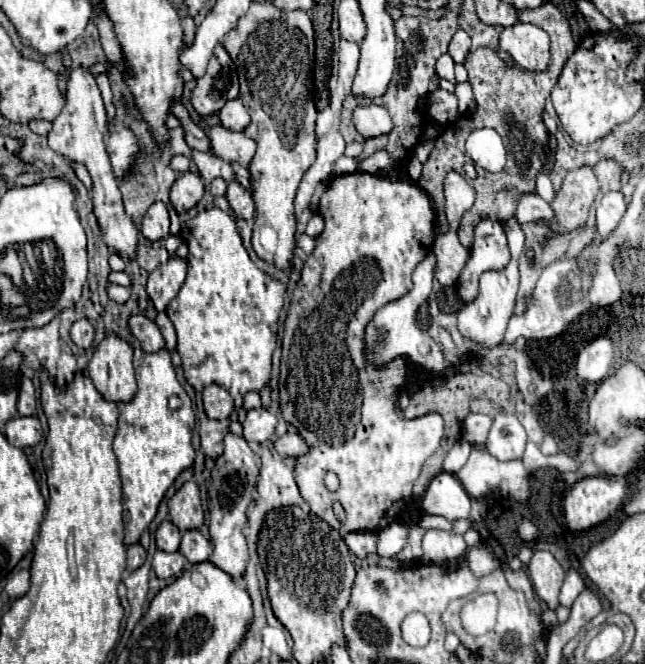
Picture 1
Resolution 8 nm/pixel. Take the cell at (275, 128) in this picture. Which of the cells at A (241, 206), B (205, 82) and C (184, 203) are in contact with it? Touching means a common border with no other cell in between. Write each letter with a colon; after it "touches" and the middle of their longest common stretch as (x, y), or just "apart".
A: touches (254, 202)
B: touches (234, 65)
C: apart

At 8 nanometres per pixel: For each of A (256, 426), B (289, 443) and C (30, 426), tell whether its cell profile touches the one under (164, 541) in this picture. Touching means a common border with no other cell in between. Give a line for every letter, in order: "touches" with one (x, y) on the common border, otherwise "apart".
A: apart
B: apart
C: apart

